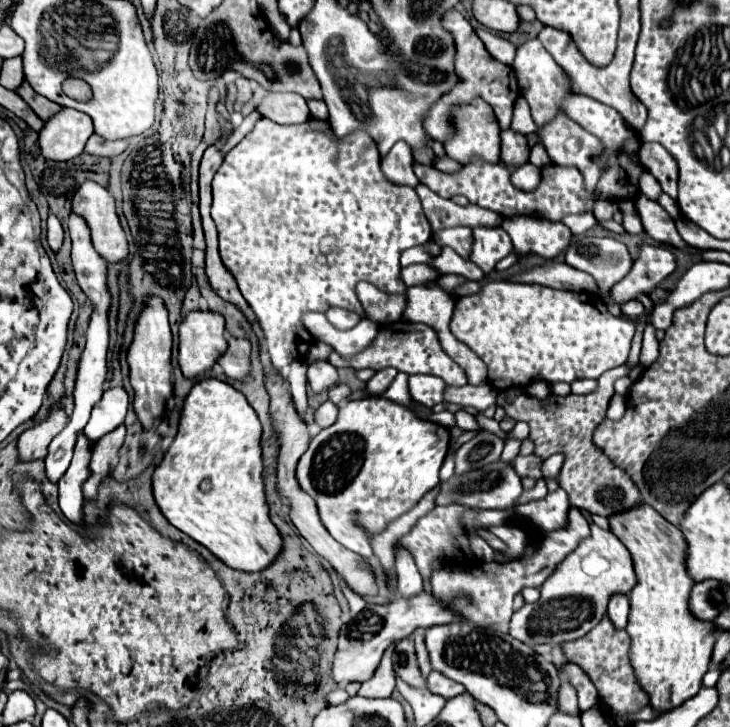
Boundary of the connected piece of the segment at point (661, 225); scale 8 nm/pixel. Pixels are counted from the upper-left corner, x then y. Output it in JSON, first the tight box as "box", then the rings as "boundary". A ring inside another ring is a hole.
{"box":[634,193,694,253],"boundary":[[[638,193],[634,197],[634,205],[638,209],[638,215],[642,219],[642,225],[644,225],[644,231],[658,243],[670,243],[674,247],[680,247],[680,249],[688,249],[694,253],[694,249],[690,249],[684,239],[678,235],[676,231],[676,225],[674,225],[674,219],[666,213],[666,209],[658,203],[658,201],[652,201],[648,199],[646,195]]]}

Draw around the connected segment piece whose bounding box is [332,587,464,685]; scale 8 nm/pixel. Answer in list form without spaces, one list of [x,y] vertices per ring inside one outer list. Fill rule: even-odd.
[[[342,587],[342,593],[350,603],[352,621],[348,625],[342,625],[340,633],[338,633],[338,649],[336,649],[336,659],[332,665],[332,679],[336,685],[368,681],[374,675],[376,667],[380,665],[384,651],[392,643],[396,643],[396,639],[412,635],[418,627],[428,629],[432,625],[442,625],[442,623],[464,619],[452,603],[440,601],[436,595],[428,593],[426,589],[412,597],[396,595],[396,597],[392,597],[392,601],[388,601],[384,605],[366,603],[360,595],[350,591],[350,587]]]

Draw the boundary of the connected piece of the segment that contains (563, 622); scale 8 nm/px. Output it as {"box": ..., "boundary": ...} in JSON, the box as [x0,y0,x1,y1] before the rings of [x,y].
{"box":[510,525,636,645],"boundary":[[[590,525],[592,535],[582,539],[580,545],[562,561],[562,565],[542,585],[542,597],[538,603],[524,605],[512,615],[510,635],[526,645],[536,643],[566,643],[584,637],[606,615],[606,607],[612,595],[628,595],[634,589],[636,573],[628,549],[620,543],[612,531],[604,531],[598,525]]]}

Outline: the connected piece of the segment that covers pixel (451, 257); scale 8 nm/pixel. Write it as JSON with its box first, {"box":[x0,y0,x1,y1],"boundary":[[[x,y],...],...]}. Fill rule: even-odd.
{"box":[428,247,484,281],"boundary":[[[442,247],[442,253],[436,259],[430,259],[428,265],[434,267],[440,277],[442,275],[460,275],[460,277],[470,279],[470,281],[480,281],[484,277],[484,273],[472,261],[462,259],[450,247]]]}

